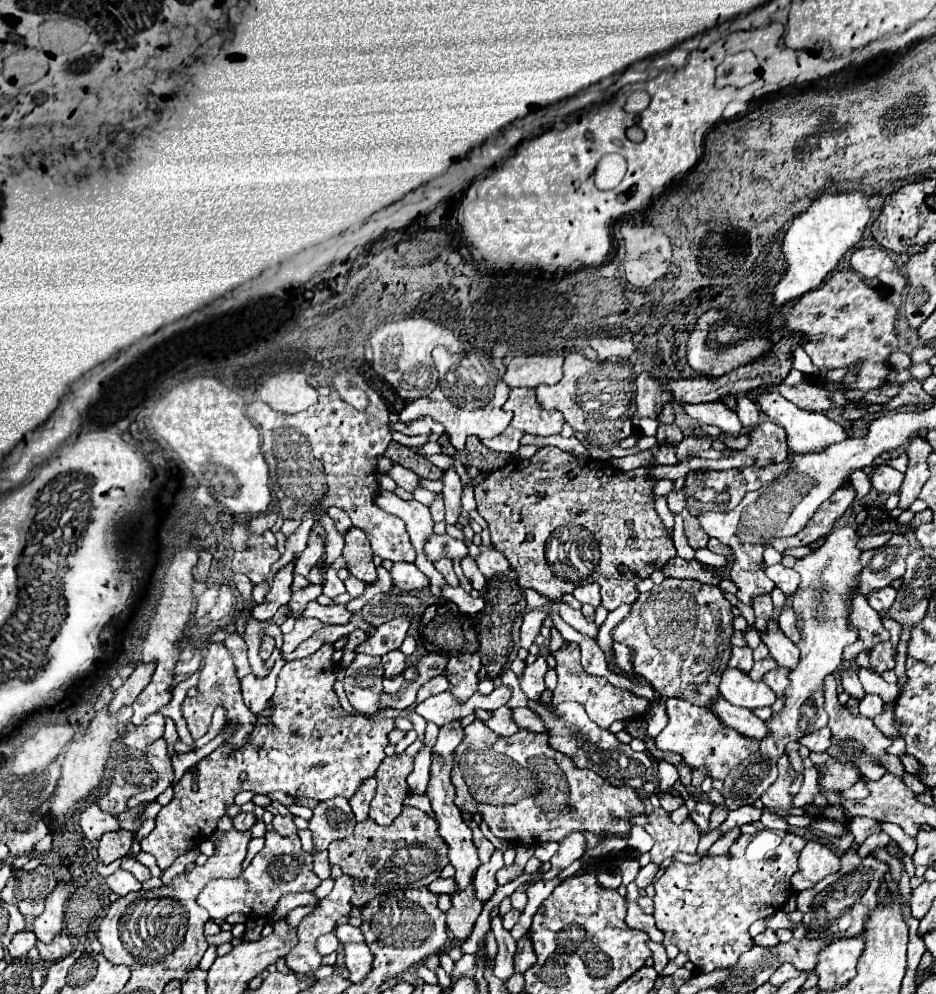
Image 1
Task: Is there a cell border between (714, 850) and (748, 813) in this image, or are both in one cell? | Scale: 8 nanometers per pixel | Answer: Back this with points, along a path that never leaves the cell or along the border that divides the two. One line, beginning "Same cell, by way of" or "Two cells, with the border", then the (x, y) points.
Two cells, with the border (721, 834), (726, 834), (733, 828), (740, 827)

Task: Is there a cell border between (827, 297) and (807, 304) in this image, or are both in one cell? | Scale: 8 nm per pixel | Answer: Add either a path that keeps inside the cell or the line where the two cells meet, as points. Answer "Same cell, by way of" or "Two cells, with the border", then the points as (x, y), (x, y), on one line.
Same cell, by way of (817, 300)

